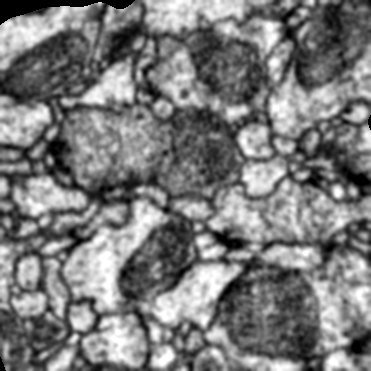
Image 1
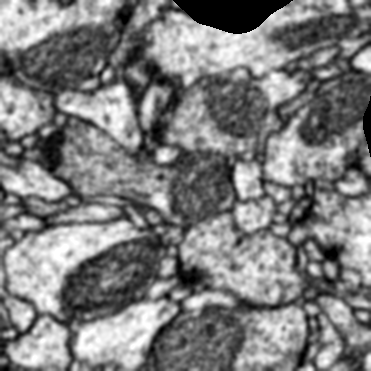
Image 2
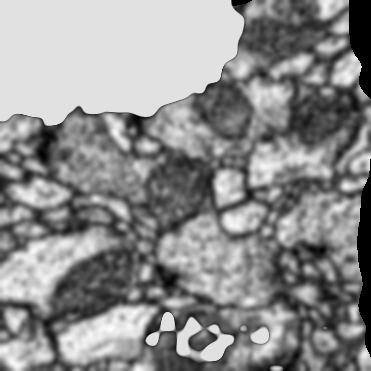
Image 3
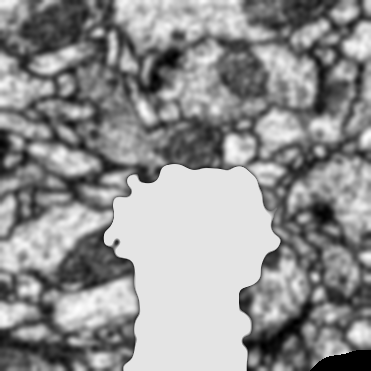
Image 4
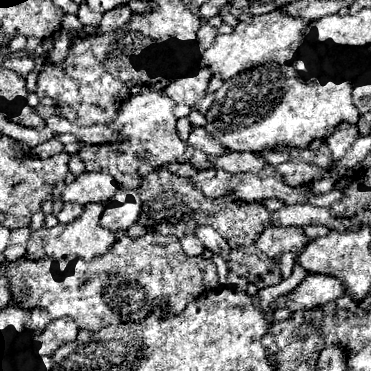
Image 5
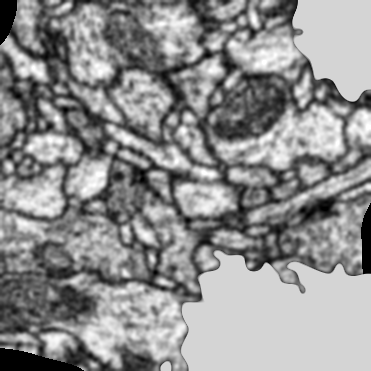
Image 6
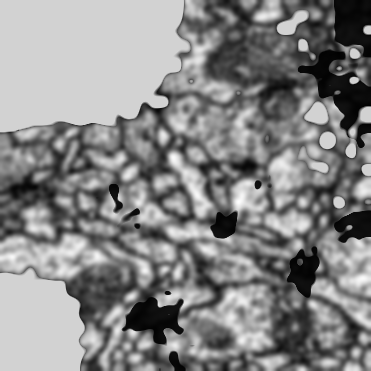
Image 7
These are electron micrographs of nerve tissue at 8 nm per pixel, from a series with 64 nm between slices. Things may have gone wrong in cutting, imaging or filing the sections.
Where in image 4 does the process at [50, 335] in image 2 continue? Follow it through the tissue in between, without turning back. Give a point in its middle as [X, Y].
[7, 315]

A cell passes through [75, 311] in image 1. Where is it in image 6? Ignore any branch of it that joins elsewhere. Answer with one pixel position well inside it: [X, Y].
[302, 91]

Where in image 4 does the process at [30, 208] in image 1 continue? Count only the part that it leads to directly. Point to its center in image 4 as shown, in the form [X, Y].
[74, 164]

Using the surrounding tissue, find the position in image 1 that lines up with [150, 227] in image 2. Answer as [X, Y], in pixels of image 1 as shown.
[166, 215]

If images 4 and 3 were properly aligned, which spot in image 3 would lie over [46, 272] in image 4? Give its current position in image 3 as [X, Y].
[35, 305]

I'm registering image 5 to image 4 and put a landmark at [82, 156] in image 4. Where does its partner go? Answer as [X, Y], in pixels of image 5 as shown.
[273, 197]

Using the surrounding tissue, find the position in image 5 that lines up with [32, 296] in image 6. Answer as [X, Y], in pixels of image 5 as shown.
[114, 351]

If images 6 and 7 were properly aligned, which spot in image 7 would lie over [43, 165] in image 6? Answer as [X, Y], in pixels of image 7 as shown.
[293, 202]

